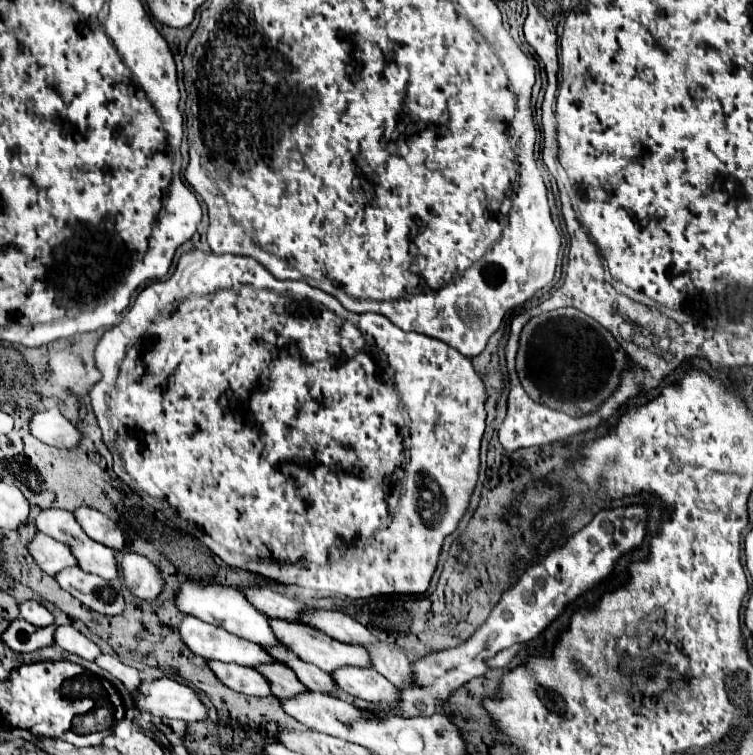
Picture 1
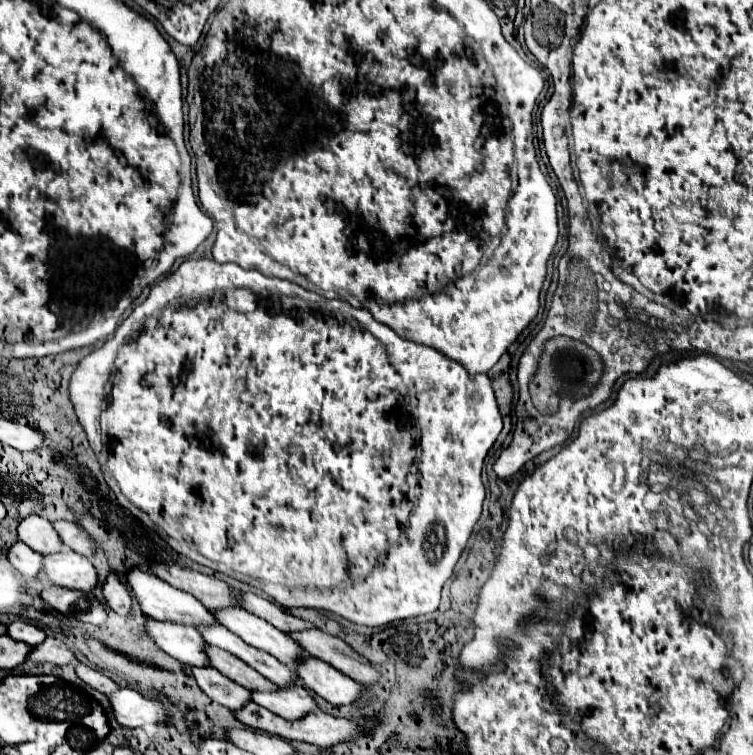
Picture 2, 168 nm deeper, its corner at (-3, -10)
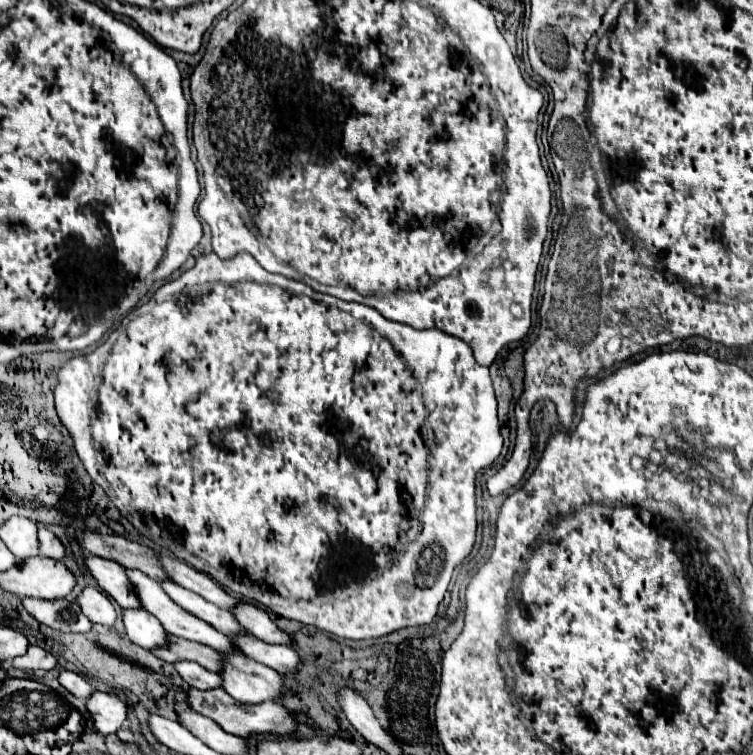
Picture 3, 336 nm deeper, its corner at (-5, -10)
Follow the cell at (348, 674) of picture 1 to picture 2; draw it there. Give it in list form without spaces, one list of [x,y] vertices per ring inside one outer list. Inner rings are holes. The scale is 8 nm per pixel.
[[[306,657],[304,663],[296,667],[296,673],[310,691],[324,697],[332,705],[350,705],[364,693],[364,685],[348,679],[348,675],[316,657]]]

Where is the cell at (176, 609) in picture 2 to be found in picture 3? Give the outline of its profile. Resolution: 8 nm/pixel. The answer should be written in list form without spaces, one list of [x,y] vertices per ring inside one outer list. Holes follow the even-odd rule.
[[[88,555],[84,557],[84,573],[90,575],[98,587],[108,595],[112,597],[120,607],[142,607],[136,593],[134,593],[134,585],[126,579],[126,573],[124,569],[116,563],[116,561],[110,561],[110,559],[102,559],[102,557],[94,557],[94,555]]]

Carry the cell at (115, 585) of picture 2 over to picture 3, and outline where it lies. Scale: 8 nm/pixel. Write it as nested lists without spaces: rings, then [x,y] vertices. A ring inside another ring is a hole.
[[[84,587],[74,603],[92,625],[114,625],[116,621],[116,609],[112,607],[110,599],[96,587]]]

